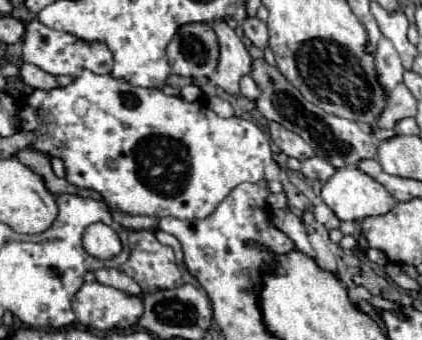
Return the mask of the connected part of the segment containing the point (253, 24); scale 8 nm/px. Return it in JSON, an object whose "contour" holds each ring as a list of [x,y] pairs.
{"contour":[[[247,18],[247,20],[243,22],[243,30],[245,30],[245,36],[247,36],[257,48],[261,48],[261,50],[267,48],[269,36],[267,36],[267,24],[265,24],[265,22],[261,22],[259,18]]]}

